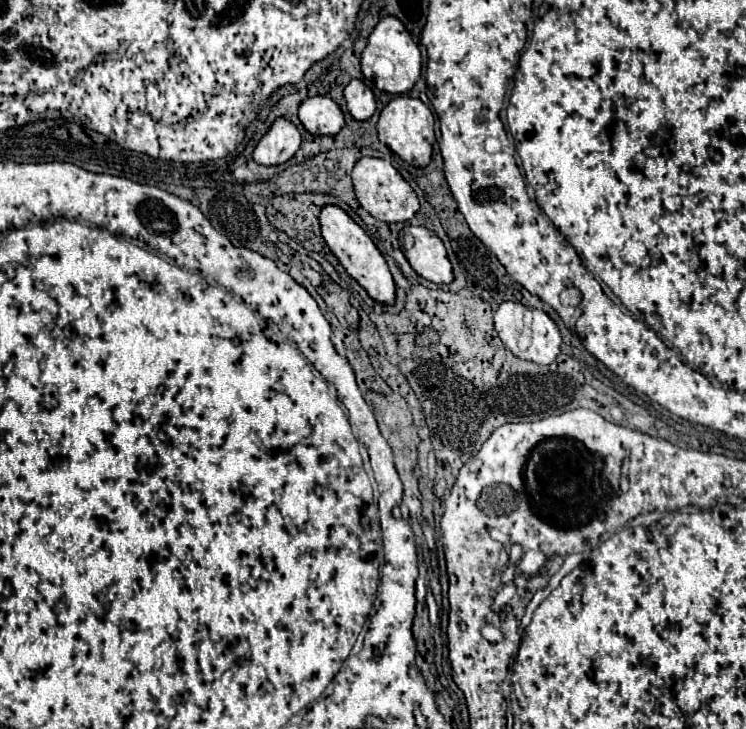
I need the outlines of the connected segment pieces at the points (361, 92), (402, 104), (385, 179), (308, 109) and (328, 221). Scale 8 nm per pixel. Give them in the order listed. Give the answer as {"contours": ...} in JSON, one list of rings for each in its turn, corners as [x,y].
{"contours":[[[[353,79],[345,87],[345,101],[347,101],[347,109],[355,121],[367,121],[377,109],[373,91],[363,81],[357,81],[357,79]]],[[[399,95],[381,111],[379,123],[377,123],[377,133],[379,133],[379,141],[385,143],[405,163],[409,163],[413,167],[427,167],[431,161],[433,143],[435,143],[433,125],[435,125],[435,117],[421,99],[413,99],[409,95]]],[[[361,157],[351,177],[353,177],[357,201],[375,219],[385,221],[385,223],[405,223],[405,221],[411,221],[415,213],[419,211],[419,197],[391,163],[383,159],[375,159],[375,157]]],[[[309,97],[299,107],[301,125],[315,137],[333,137],[343,127],[343,113],[329,97]]],[[[327,205],[321,211],[321,233],[325,243],[329,245],[331,253],[339,259],[339,263],[345,267],[345,271],[369,293],[369,297],[383,305],[395,305],[395,283],[389,273],[387,261],[379,253],[379,249],[373,245],[373,241],[365,235],[365,231],[337,205]]]]}

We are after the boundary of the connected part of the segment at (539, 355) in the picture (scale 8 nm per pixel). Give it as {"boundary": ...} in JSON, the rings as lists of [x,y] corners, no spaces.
{"boundary":[[[505,301],[495,311],[495,329],[501,337],[501,341],[505,343],[505,347],[519,359],[527,359],[527,361],[533,361],[539,365],[551,365],[561,351],[561,343],[563,343],[561,333],[557,329],[555,321],[545,311],[529,309],[521,303]]]}

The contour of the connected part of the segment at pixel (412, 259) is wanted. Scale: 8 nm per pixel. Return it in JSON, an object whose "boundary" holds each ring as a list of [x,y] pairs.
{"boundary":[[[405,227],[399,243],[417,275],[435,285],[449,285],[453,281],[453,267],[447,259],[445,245],[433,231],[425,227]]]}

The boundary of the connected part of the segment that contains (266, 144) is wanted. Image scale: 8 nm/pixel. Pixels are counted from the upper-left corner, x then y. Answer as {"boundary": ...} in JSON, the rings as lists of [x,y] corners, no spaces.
{"boundary":[[[277,119],[271,129],[263,135],[253,151],[253,161],[259,165],[283,165],[301,147],[301,135],[297,127],[287,119]]]}

